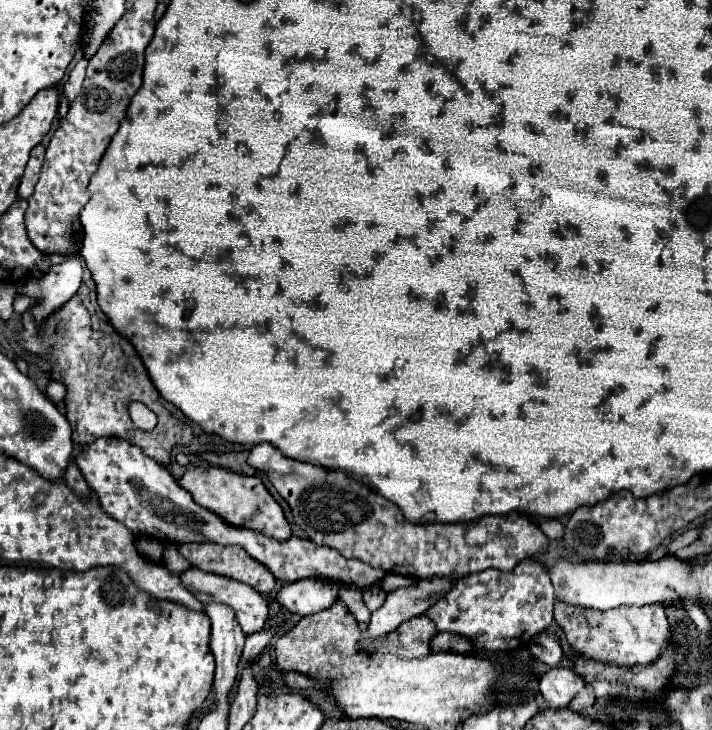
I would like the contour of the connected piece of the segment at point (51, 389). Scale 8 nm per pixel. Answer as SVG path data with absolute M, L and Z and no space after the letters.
M49 382L49 386L47 386L47 396L49 396L51 400L63 402L63 400L65 400L65 394L67 394L67 390L63 388L63 384L59 384L59 382Z

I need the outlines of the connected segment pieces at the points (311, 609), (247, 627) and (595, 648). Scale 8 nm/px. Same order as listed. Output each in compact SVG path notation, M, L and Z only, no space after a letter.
M299 580L283 586L275 600L289 612L307 616L331 608L337 602L337 592L339 584L331 580Z
M189 568L187 572L181 574L181 582L183 586L199 600L199 602L221 602L221 604L227 604L235 610L235 616L237 616L237 622L241 624L245 636L261 630L267 622L267 600L255 592L249 584L241 584L241 582L235 582L231 578L221 578L217 574L209 574L209 572L203 572L199 568Z
M561 600L555 602L555 622L563 628L569 646L585 656L601 658L613 664L649 664L657 660L667 644L665 640L665 610L661 604L649 604L641 608L613 608L593 610L577 608Z

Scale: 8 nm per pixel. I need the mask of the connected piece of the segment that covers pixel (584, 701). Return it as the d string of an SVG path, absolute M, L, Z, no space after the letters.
M587 684L577 696L575 696L575 702L573 702L573 710L583 710L583 708L587 708L587 706L593 706L595 704L595 696L593 696L593 690L591 690L591 686Z

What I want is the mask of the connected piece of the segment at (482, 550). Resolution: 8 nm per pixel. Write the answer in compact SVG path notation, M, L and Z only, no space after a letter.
M263 442L257 444L249 458L247 464L263 472L269 482L275 486L281 498L287 500L293 512L295 524L307 534L309 540L313 540L319 546L331 546L339 550L345 558L357 558L363 560L365 564L371 564L375 568L383 568L389 574L401 574L413 580L421 578L431 578L431 576L449 576L455 574L457 578L487 570L487 568L497 568L497 570L513 570L515 564L519 564L527 556L535 556L537 552L545 550L549 540L547 536L539 530L539 526L527 518L525 514L511 512L505 516L485 516L483 524L489 530L489 540L481 546L467 546L463 540L463 524L413 524L407 522L401 516L401 510L397 512L397 506L389 500L385 500L381 494L369 490L365 484L349 478L347 474L339 470L325 470L321 466L313 466L307 462L299 462L293 458L285 458L273 444Z

